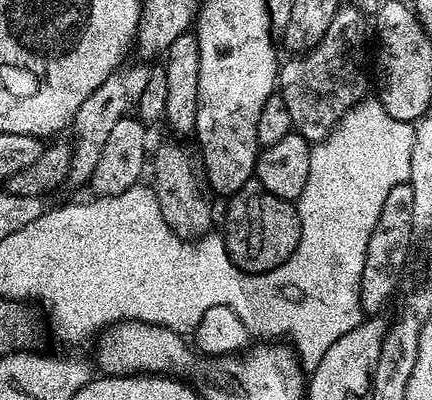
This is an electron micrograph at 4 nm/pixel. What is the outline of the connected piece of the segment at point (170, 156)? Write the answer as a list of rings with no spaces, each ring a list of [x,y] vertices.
[[[175,142],[179,144],[163,144],[153,152],[153,168],[155,164],[155,197],[157,206],[161,206],[161,218],[169,222],[171,229],[184,238],[198,238],[210,233],[211,228],[211,199],[213,193],[210,184],[207,183],[207,171],[203,165],[203,158],[199,155],[198,147],[187,145],[187,142]]]

